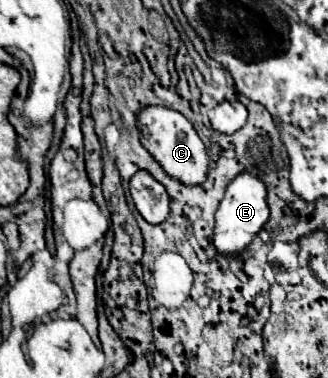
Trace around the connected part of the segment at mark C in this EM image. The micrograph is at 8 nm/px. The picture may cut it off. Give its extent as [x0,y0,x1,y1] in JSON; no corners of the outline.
[139,107,209,185]

